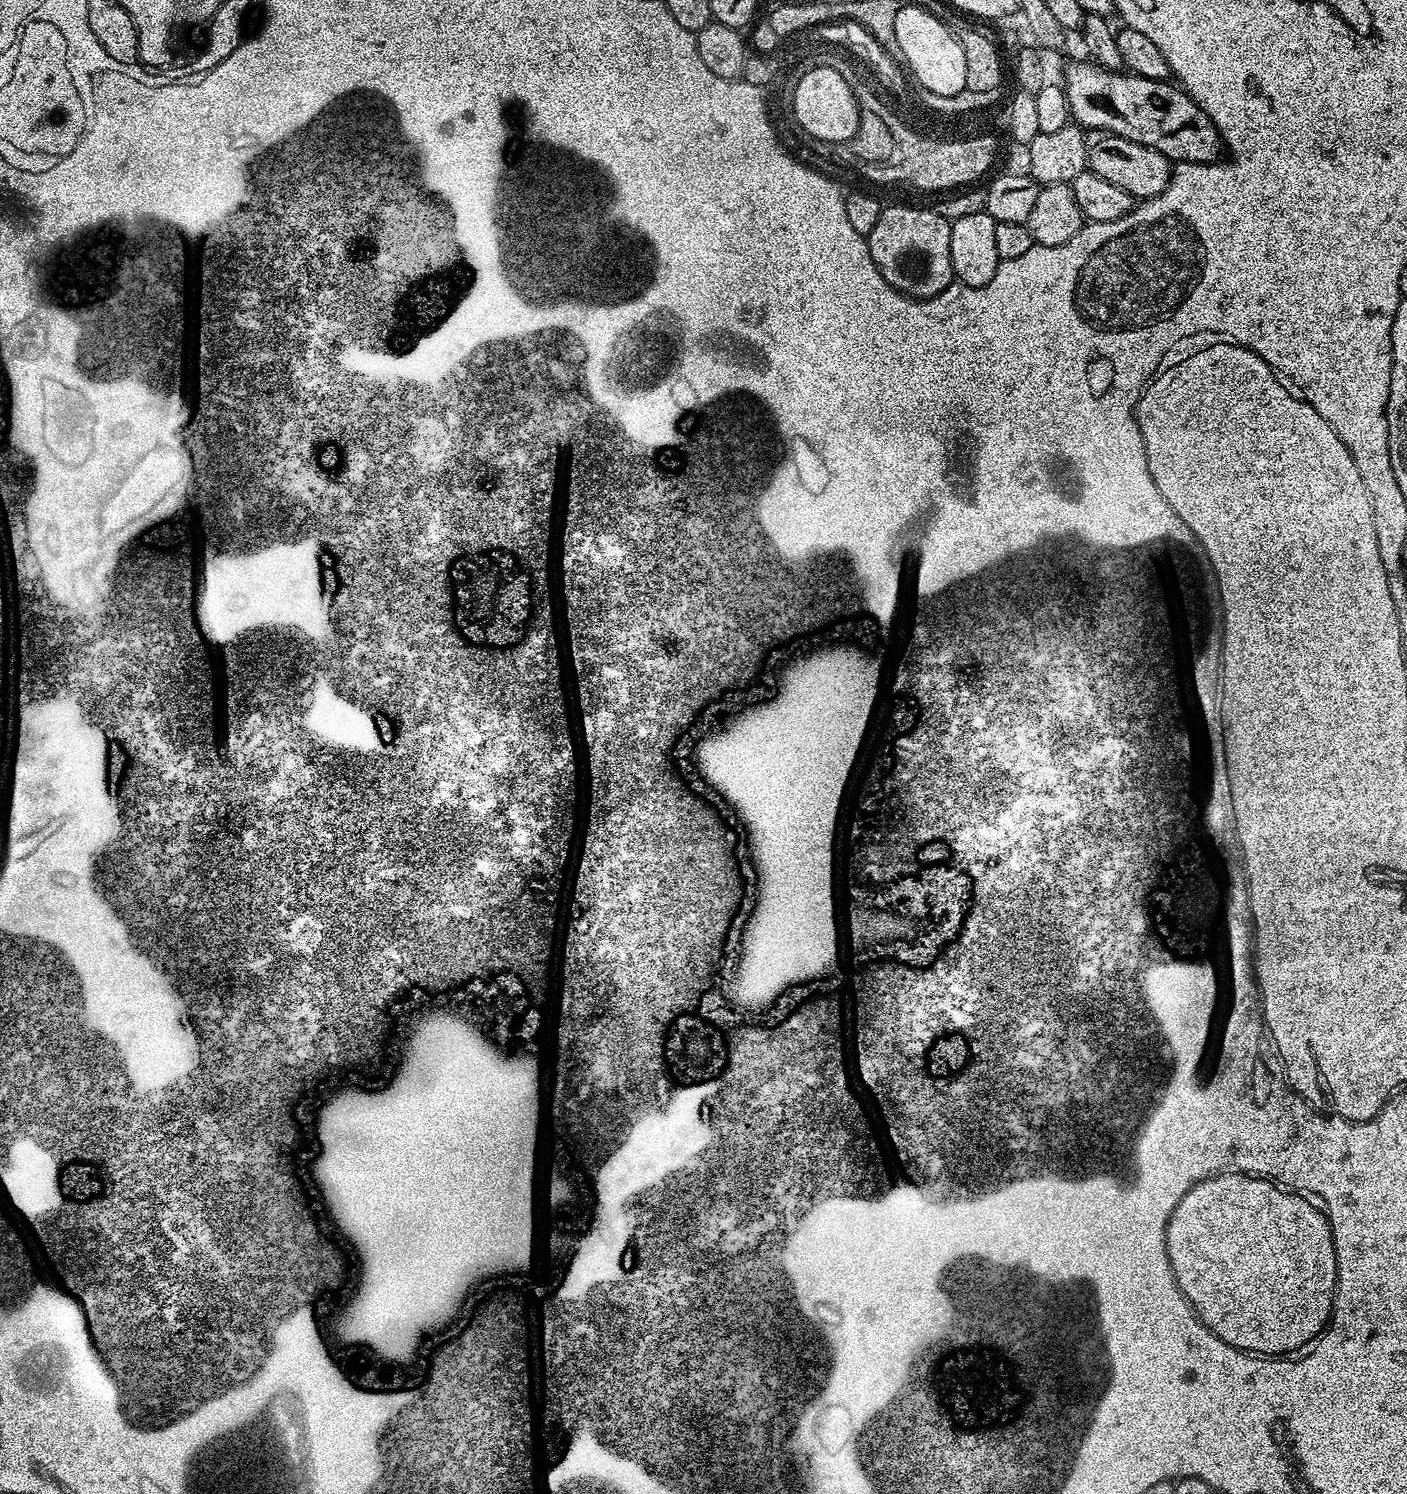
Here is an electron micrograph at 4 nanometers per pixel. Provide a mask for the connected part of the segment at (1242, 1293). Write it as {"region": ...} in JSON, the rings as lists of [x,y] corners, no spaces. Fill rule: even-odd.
{"region":[[[1230,1171],[1222,1172],[1220,1176],[1228,1180],[1228,1236],[1220,1226],[1224,1238],[1220,1238],[1220,1246],[1212,1248],[1210,1262],[1178,1264],[1178,1274],[1174,1274],[1176,1287],[1200,1321],[1219,1340],[1239,1352],[1267,1358],[1299,1353],[1313,1343],[1332,1319],[1336,1251],[1328,1217],[1311,1204],[1313,1201],[1307,1195],[1285,1190],[1263,1176]]]}

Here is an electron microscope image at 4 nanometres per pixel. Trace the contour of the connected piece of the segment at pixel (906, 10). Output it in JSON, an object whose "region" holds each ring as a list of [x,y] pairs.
{"region":[[[908,2],[899,10],[894,27],[906,59],[912,60],[912,74],[921,86],[940,95],[956,95],[966,89],[966,57],[949,25],[947,28],[934,13]]]}

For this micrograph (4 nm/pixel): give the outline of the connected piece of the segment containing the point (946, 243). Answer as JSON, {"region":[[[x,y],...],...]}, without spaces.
{"region":[[[928,206],[920,212],[885,207],[883,219],[866,237],[870,258],[874,258],[882,278],[886,278],[894,290],[913,300],[929,300],[946,290],[954,280],[950,262],[951,229],[951,223]]]}

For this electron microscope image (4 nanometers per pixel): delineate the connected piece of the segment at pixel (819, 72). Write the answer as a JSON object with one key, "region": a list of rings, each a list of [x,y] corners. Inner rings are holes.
{"region":[[[811,69],[806,74],[802,74],[802,78],[795,83],[796,89],[790,97],[790,103],[792,103],[792,112],[806,135],[831,146],[840,145],[854,137],[862,110],[855,101],[854,91],[850,90],[847,79],[838,70]]]}

